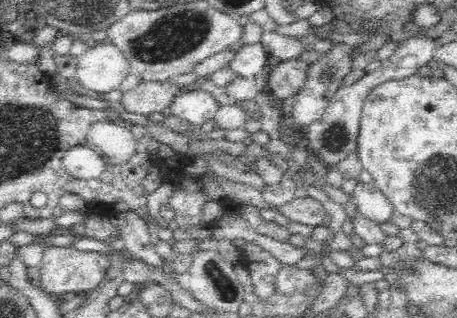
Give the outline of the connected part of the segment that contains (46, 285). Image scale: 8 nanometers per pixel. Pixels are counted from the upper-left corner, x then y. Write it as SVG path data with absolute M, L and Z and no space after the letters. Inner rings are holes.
M46 243L42 252L39 274L39 288L47 294L58 298L67 292L79 293L84 291L90 293L102 279L108 265L107 255L98 252L80 251L76 247L57 247L52 243Z

